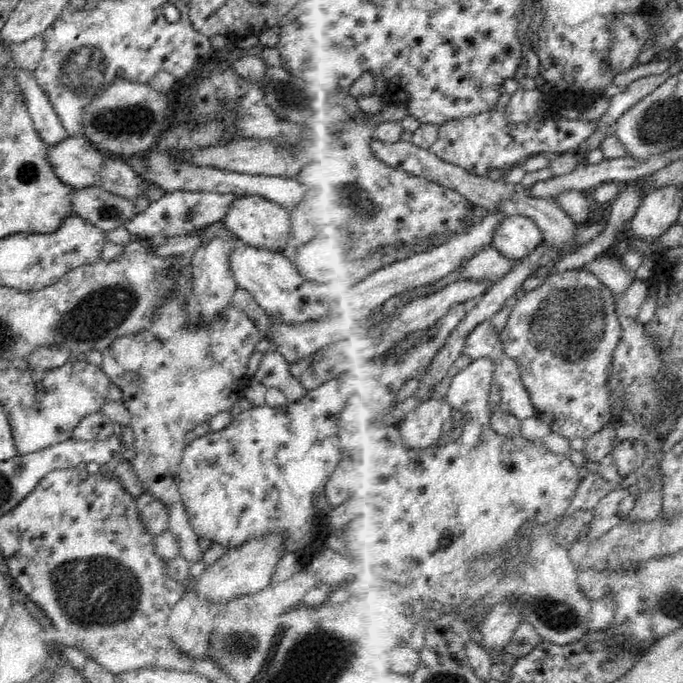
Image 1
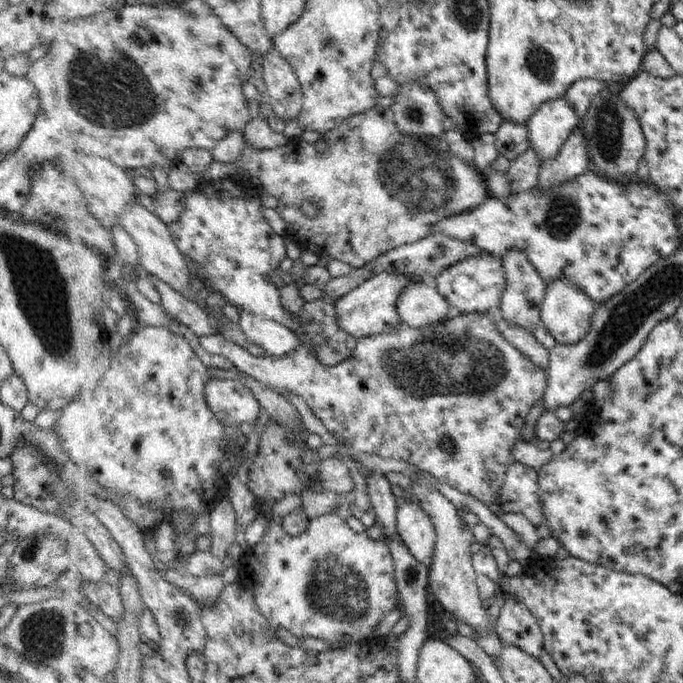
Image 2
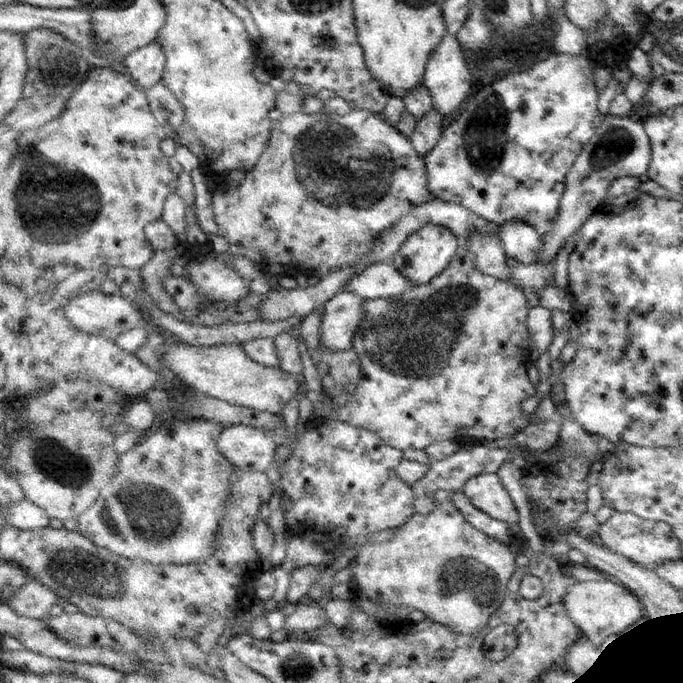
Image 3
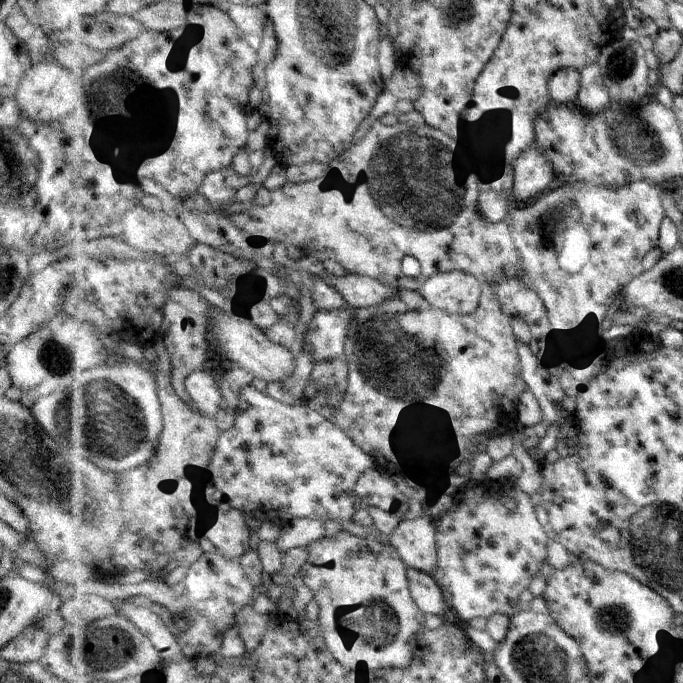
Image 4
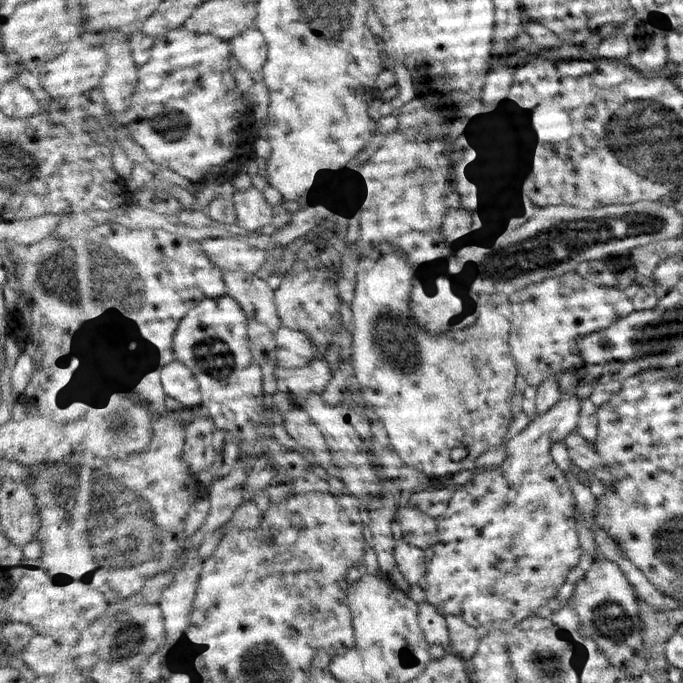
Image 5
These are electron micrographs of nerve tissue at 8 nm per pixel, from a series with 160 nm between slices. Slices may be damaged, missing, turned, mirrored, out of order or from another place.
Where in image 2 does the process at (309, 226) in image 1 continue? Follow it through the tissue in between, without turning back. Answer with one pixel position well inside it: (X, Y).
(523, 340)

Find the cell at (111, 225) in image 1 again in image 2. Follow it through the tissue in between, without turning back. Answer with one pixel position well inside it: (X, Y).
(513, 139)

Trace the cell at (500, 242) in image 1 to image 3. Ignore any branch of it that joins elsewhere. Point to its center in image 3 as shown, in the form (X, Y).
(487, 492)

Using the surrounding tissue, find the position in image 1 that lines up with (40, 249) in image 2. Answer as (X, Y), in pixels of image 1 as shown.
(292, 655)

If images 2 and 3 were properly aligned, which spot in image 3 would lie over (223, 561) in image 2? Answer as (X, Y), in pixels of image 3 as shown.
(312, 593)

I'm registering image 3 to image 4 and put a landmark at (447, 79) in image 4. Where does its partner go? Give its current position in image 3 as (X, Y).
(332, 55)

